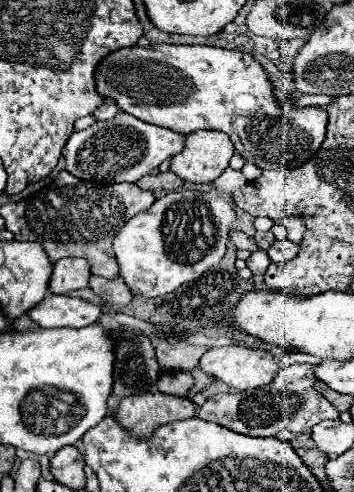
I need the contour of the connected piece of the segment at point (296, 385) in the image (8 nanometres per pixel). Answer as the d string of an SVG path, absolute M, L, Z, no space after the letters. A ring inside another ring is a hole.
M294 363L284 367L268 387L236 395L214 395L198 409L198 417L250 437L274 437L282 429L306 433L324 419L338 419L338 411L314 391L314 381L314 365Z

